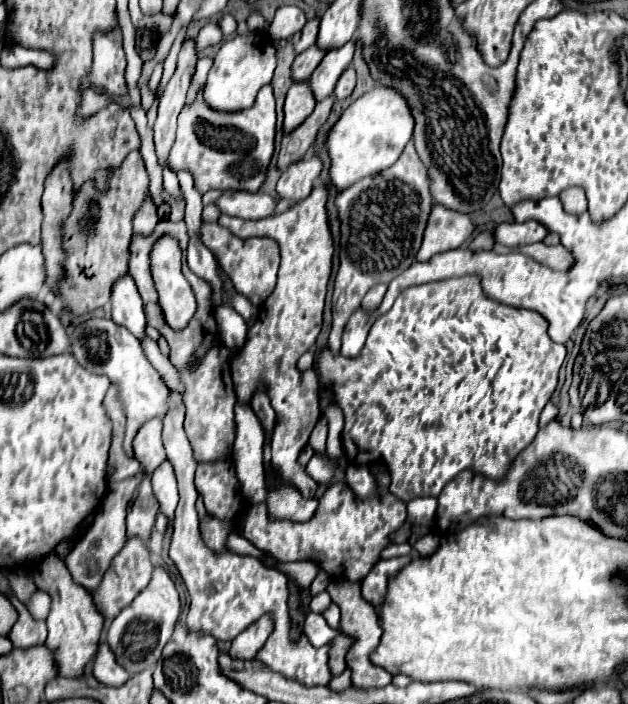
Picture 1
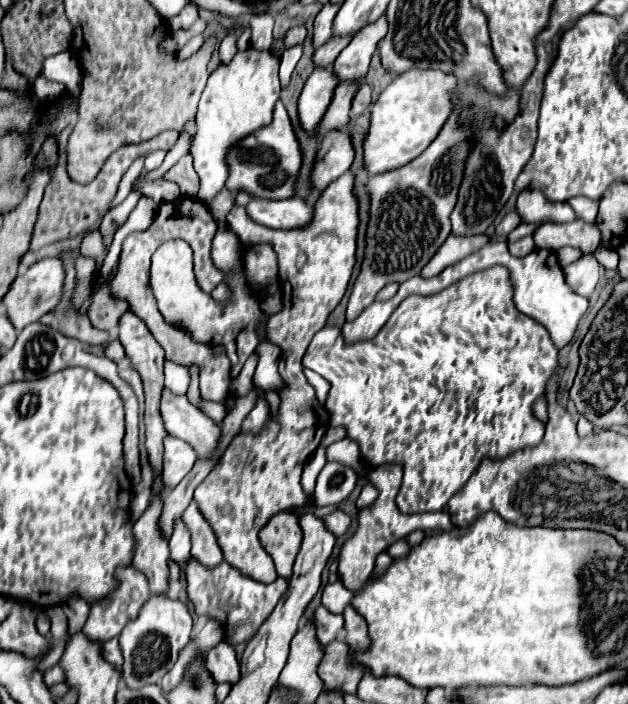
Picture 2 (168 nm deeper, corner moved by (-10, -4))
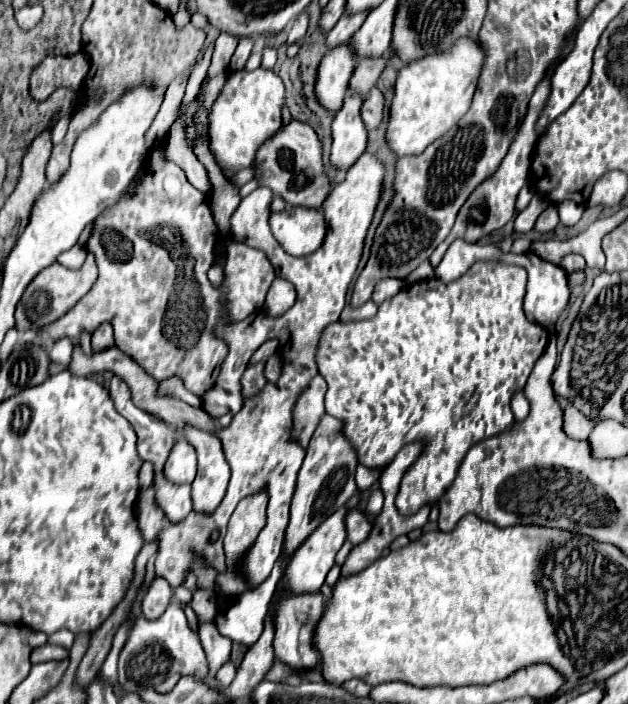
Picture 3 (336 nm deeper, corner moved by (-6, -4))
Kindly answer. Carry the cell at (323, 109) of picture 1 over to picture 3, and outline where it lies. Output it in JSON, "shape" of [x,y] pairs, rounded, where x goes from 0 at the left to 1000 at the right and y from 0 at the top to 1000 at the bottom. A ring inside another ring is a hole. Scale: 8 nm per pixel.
{"shape":[[[573,82],[557,114],[557,125],[570,134],[586,134],[586,128],[599,122],[599,114],[611,102],[615,91],[615,82]]]}

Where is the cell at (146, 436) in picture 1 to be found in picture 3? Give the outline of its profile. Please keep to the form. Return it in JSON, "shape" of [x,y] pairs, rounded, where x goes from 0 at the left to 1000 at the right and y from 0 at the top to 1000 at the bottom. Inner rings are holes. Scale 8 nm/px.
{"shape":[[[283,622],[274,636],[261,673],[277,688],[306,688],[312,676],[312,639],[293,622]]]}

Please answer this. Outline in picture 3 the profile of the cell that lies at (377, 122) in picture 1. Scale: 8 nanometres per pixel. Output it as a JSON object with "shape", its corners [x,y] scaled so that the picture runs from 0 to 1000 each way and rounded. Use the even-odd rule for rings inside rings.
{"shape":[[[732,54],[720,71],[656,85],[637,99],[615,188],[615,199],[634,224],[669,219],[745,159],[771,82],[774,77],[761,57]]]}

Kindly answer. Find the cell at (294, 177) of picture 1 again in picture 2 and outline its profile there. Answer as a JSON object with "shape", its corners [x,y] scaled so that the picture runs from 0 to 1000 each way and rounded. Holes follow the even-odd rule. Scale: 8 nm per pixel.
{"shape":[[[548,185],[522,188],[503,216],[503,227],[494,244],[494,264],[513,273],[525,259],[532,259],[557,239],[561,227],[564,213],[557,205],[557,193]]]}

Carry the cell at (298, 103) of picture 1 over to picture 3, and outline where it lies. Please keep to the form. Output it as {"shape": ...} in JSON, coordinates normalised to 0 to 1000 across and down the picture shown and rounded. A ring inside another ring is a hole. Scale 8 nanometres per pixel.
{"shape":[[[557,63],[535,65],[535,71],[525,71],[506,97],[506,114],[503,114],[503,136],[510,139],[510,148],[525,156],[538,159],[551,134],[554,134],[554,116],[561,108],[561,99],[567,97],[570,80],[557,68]]]}

